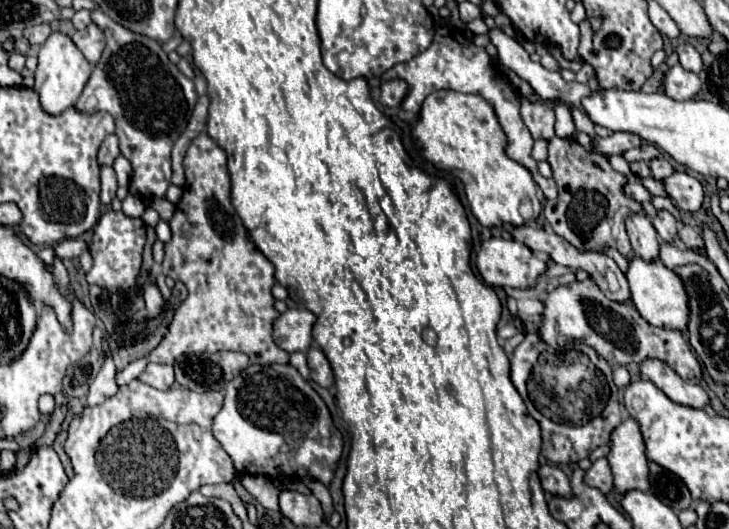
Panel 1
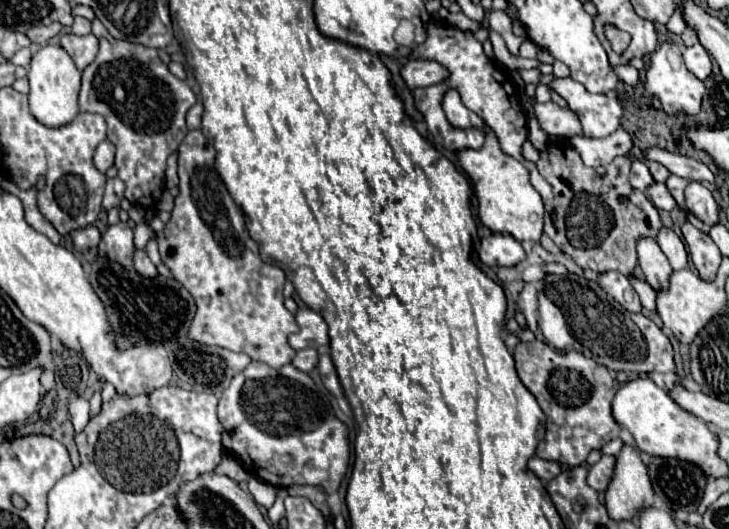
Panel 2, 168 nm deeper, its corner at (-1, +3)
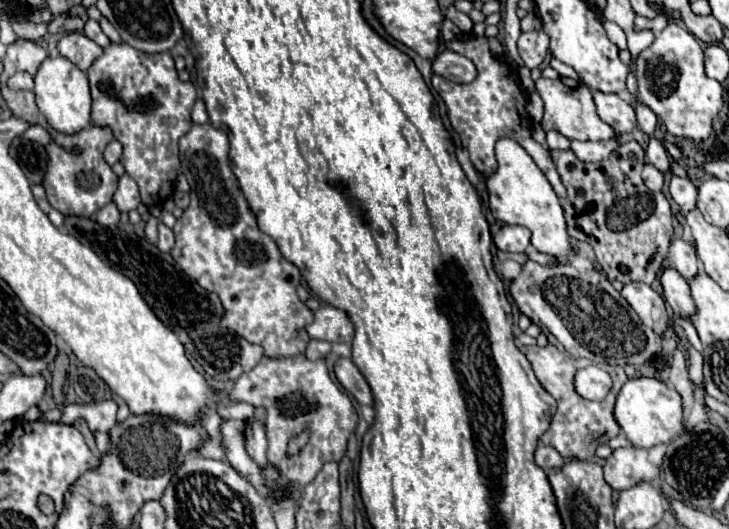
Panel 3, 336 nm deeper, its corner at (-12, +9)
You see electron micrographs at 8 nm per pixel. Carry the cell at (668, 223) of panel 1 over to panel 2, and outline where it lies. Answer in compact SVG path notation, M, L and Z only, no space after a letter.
M661 226L661 232L657 236L657 244L661 246L663 254L669 258L669 264L673 270L681 270L687 266L687 250L681 242L681 238L673 232L673 228Z

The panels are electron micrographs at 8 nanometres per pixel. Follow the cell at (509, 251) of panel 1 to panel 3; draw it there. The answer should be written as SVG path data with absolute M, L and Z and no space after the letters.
M506 224L496 232L494 244L498 250L504 252L526 252L526 248L530 246L530 232L528 228Z

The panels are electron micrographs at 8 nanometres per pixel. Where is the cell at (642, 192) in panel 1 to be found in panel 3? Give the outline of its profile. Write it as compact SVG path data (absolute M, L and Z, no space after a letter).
M672 176L672 182L670 182L670 194L672 194L672 198L676 200L676 204L680 206L680 210L682 210L684 214L696 208L698 188L696 188L688 178Z

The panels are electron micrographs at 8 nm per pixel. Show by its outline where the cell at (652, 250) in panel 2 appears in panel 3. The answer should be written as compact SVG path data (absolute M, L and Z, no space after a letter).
M664 268L660 282L664 288L664 298L672 306L674 314L690 320L692 312L696 312L696 304L692 304L688 282L674 268Z

